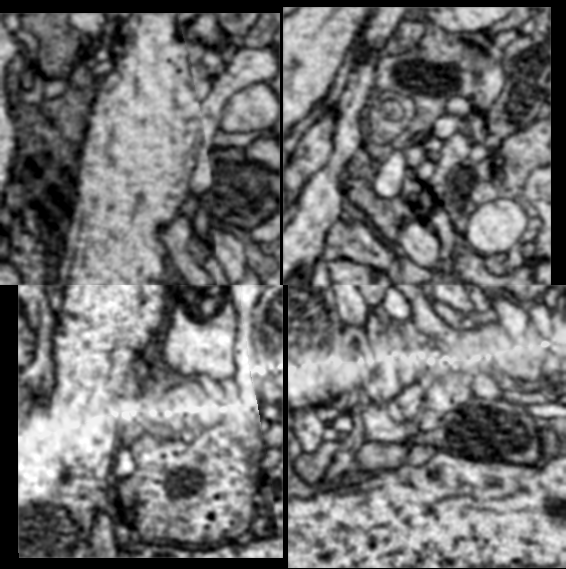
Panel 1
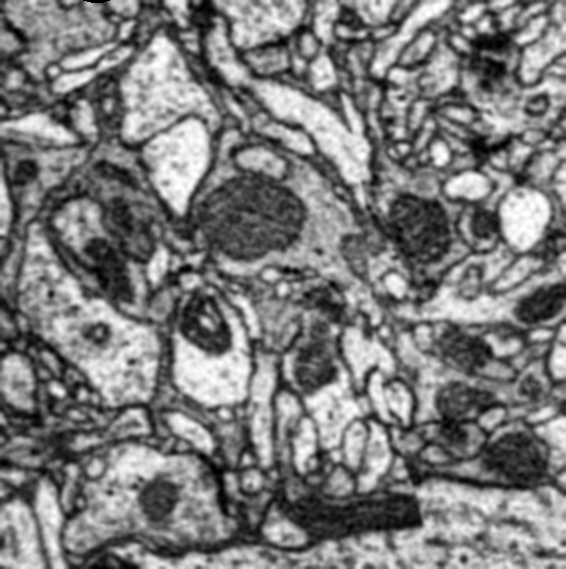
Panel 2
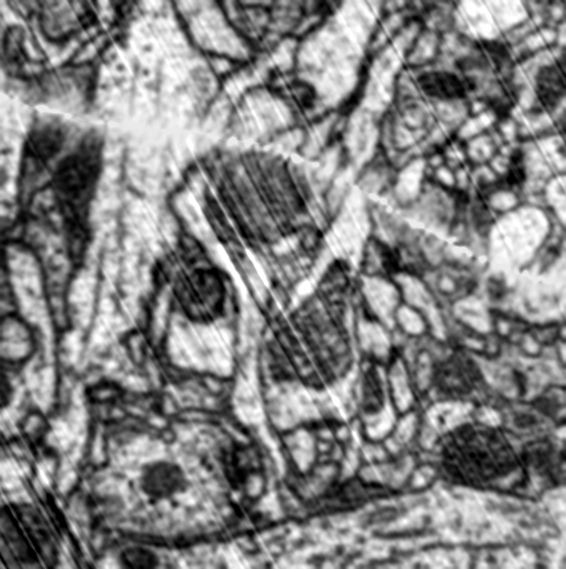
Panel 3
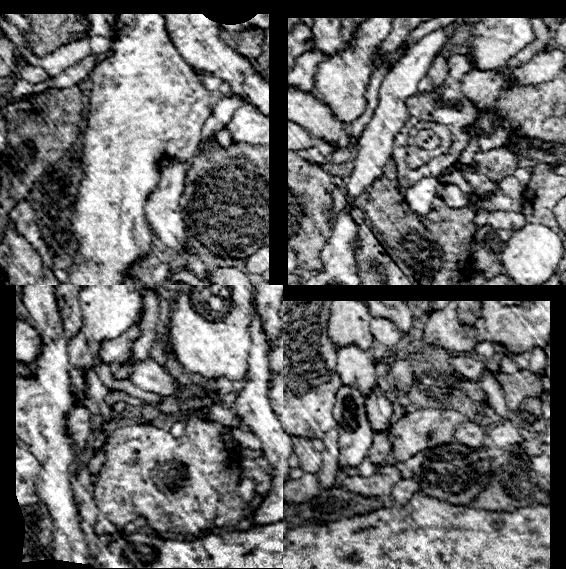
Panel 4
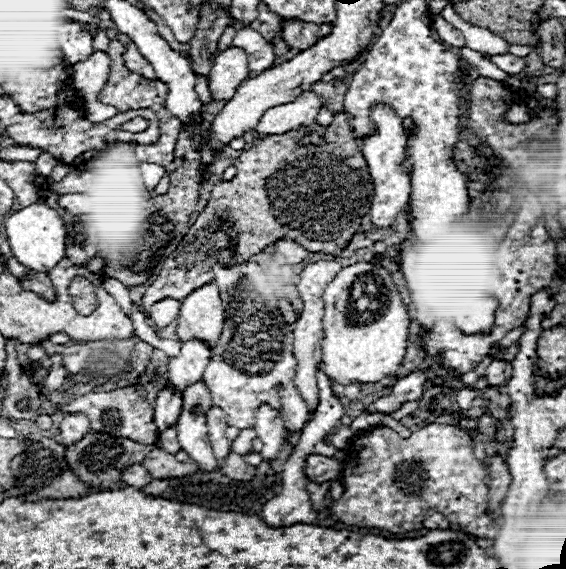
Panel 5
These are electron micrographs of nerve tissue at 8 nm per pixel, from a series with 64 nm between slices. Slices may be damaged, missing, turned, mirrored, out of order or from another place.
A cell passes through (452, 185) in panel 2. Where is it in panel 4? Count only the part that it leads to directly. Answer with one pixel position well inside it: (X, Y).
(511, 221)

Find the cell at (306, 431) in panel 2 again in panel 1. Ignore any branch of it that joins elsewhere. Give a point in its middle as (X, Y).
(309, 430)

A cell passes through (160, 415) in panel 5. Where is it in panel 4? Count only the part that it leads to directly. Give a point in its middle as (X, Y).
(379, 410)

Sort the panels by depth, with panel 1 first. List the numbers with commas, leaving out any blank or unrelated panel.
1, 3, 4, 5, 2

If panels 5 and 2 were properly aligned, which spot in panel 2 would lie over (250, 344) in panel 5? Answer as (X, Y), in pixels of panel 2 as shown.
(319, 364)

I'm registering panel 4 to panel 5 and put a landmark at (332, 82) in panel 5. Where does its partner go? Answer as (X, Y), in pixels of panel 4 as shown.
(218, 95)

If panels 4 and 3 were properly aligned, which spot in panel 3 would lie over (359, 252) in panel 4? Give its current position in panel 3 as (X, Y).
(363, 236)

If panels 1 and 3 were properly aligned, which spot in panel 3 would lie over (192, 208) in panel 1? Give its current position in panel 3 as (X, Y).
(211, 179)

